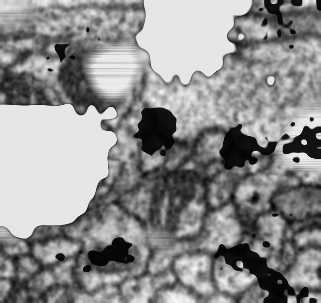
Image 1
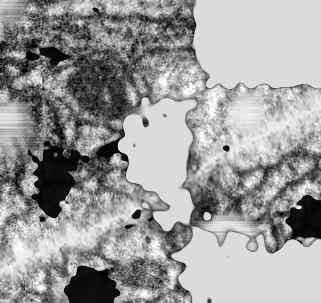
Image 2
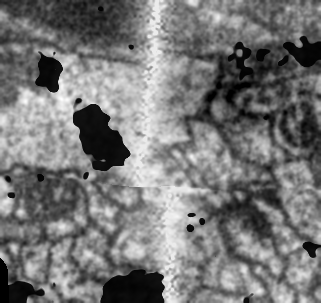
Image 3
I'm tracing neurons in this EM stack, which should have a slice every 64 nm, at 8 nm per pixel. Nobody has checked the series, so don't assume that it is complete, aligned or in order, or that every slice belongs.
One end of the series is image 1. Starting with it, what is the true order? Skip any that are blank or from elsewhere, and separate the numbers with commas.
1, 2, 3

